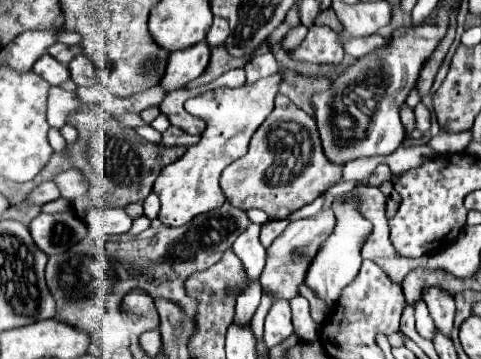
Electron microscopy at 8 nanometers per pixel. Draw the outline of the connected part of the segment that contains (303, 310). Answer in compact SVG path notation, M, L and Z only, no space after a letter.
M300 294L290 300L292 311L292 324L297 336L301 336L301 340L305 342L315 342L319 340L319 324L315 324L311 320L309 314L309 302Z

